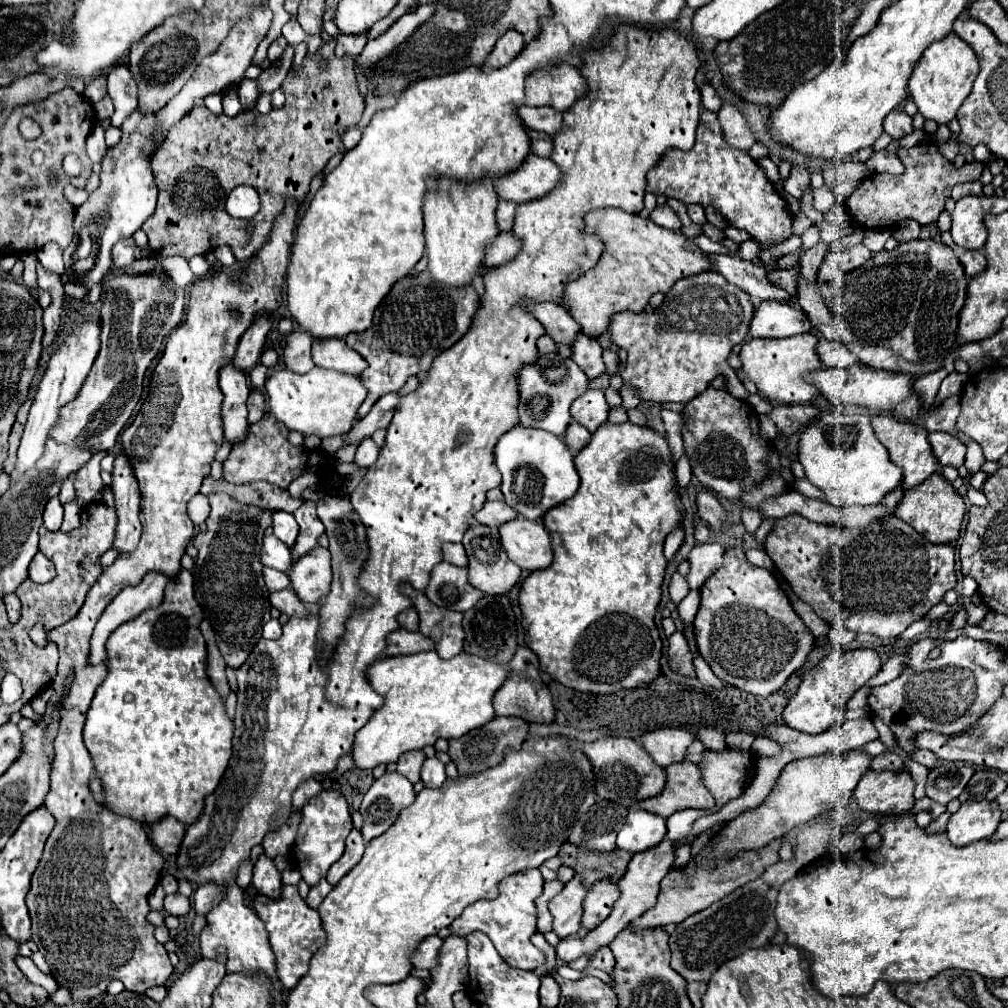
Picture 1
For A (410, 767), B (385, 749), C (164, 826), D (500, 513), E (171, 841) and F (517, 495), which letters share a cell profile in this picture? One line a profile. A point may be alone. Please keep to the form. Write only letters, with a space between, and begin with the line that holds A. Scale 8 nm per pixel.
A
B
C E
D
F

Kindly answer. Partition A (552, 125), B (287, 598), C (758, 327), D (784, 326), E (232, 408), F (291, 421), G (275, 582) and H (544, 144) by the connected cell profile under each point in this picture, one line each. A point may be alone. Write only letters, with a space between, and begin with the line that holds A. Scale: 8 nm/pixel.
A
B
C D
E
F
G
H

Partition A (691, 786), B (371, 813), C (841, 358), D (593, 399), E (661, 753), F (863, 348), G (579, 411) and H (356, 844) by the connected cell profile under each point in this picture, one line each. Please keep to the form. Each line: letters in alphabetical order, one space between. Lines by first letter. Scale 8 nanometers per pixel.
A
B
C
D G
E
F
H

